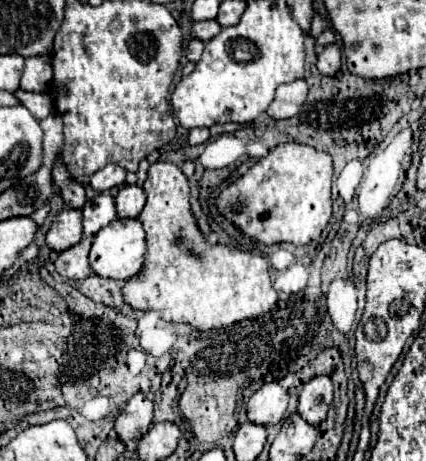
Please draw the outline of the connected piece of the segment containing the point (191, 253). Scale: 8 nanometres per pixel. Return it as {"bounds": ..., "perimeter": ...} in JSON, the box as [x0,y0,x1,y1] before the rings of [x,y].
{"bounds":[121,162,277,332],"perimeter":[[[153,162],[143,190],[147,202],[137,220],[145,228],[147,254],[141,272],[121,288],[125,304],[133,310],[155,310],[165,322],[189,324],[201,332],[259,318],[277,304],[269,266],[261,254],[209,246],[203,240],[189,204],[189,182],[175,164]]]}

